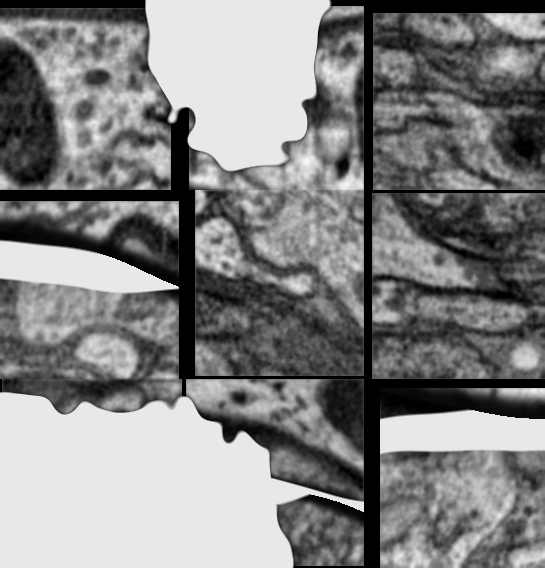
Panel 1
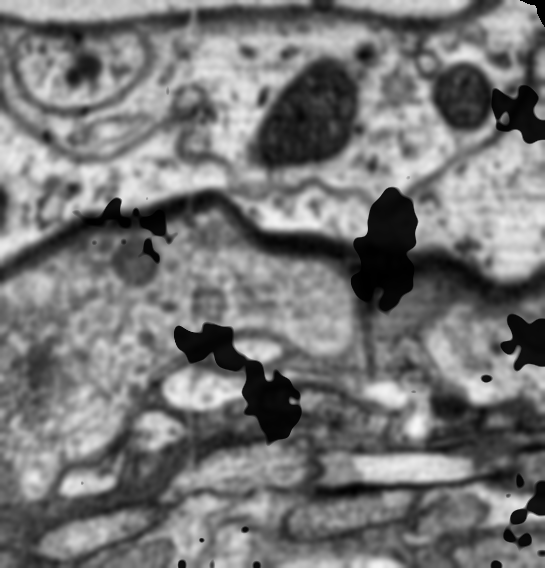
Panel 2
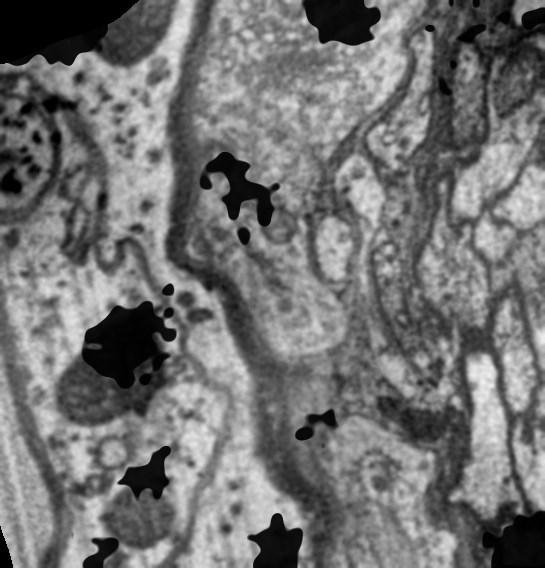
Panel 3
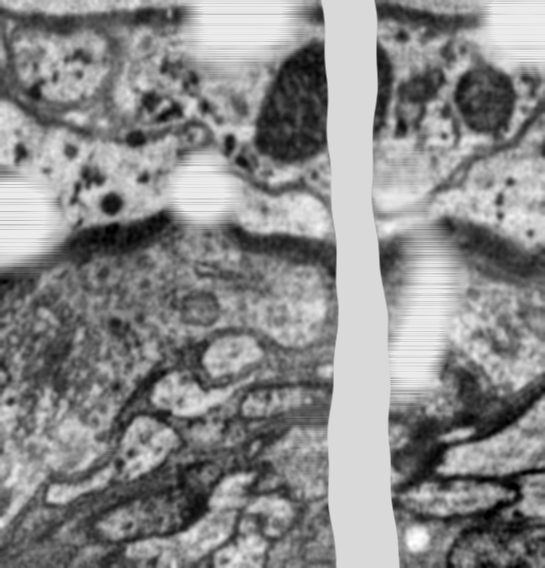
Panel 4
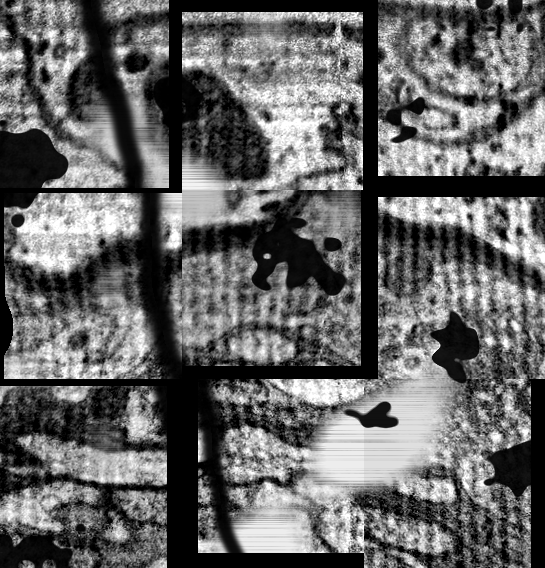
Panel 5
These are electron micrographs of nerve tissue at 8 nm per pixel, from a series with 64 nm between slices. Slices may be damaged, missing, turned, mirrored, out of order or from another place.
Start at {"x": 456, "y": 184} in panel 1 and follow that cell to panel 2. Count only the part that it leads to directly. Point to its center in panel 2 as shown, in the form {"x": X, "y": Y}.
{"x": 222, "y": 565}

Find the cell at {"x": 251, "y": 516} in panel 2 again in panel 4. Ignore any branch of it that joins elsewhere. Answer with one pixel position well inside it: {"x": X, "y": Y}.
{"x": 277, "y": 513}

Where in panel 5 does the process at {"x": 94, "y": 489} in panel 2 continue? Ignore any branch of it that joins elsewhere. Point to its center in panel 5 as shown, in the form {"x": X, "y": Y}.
{"x": 441, "y": 491}

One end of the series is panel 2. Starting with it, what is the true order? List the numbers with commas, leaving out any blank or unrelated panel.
2, 5, 3, 4, 1

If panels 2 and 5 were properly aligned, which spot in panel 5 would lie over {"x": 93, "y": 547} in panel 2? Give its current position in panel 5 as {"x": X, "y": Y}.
{"x": 421, "y": 551}

